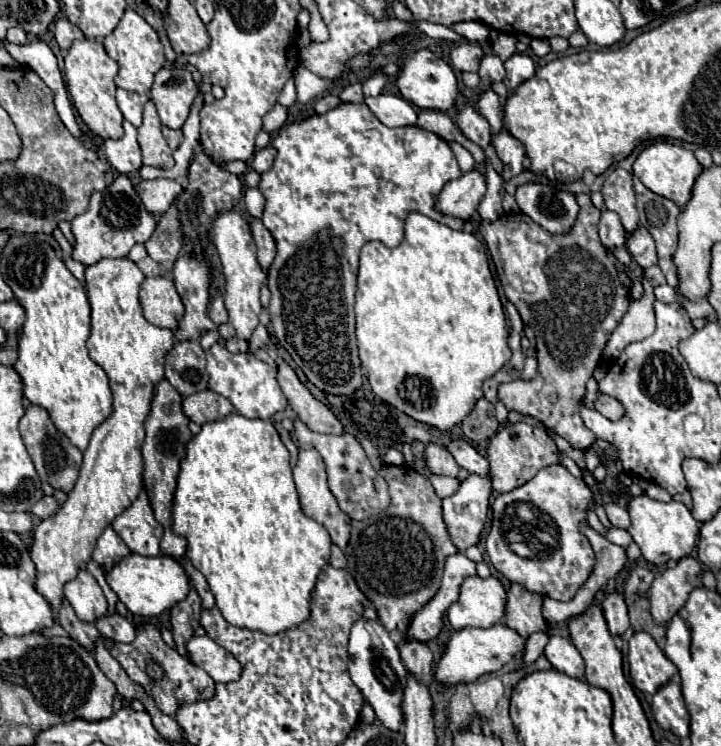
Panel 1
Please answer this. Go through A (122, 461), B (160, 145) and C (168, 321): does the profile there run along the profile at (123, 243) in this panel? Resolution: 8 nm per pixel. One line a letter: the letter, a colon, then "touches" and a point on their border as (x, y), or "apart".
A: touches (105, 258)
B: apart
C: apart

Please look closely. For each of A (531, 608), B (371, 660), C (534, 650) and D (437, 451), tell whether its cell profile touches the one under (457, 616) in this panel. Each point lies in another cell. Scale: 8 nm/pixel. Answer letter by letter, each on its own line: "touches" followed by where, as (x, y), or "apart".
A: touches (505, 607)
B: apart
C: apart
D: apart

